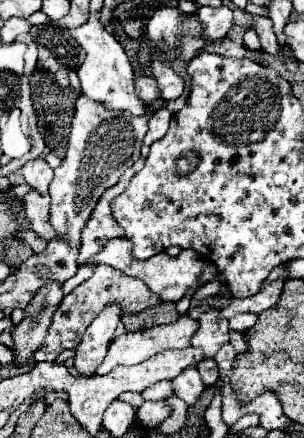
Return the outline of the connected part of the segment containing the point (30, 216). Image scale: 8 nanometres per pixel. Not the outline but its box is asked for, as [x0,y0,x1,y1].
[21,191,55,239]

